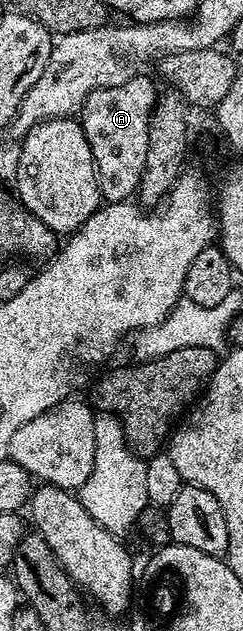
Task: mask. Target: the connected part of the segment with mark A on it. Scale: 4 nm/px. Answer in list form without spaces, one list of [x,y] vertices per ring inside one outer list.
[[[130,76],[126,84],[114,88],[91,90],[85,98],[83,109],[78,114],[78,121],[84,128],[84,135],[90,144],[90,152],[96,165],[96,180],[100,183],[100,196],[105,203],[122,202],[131,199],[139,191],[140,177],[146,164],[146,148],[150,144],[150,122],[152,110],[156,107],[158,89],[148,78]]]

